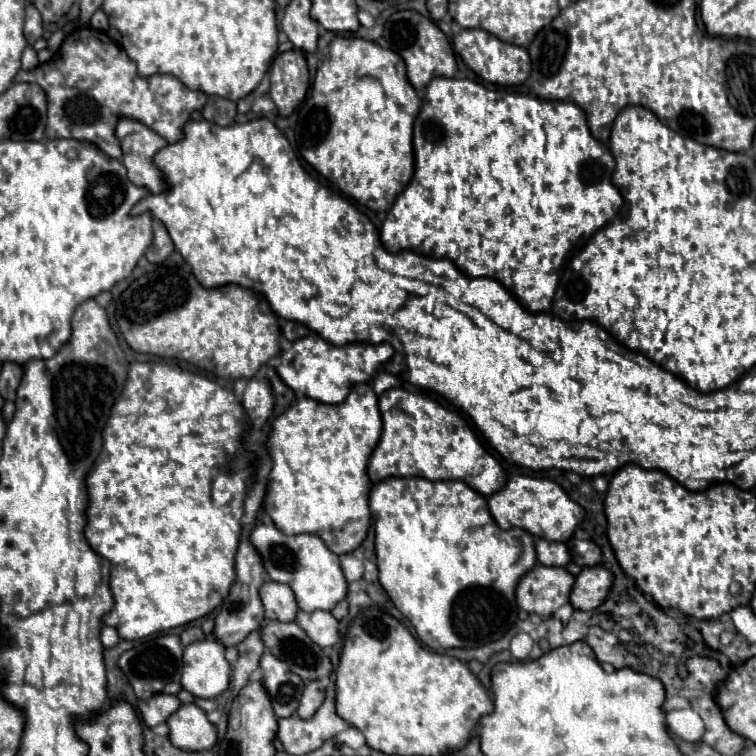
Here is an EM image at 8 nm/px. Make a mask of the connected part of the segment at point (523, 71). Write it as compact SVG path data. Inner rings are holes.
M462 29L454 37L454 49L464 59L464 63L474 73L478 73L484 81L498 83L498 85L520 85L530 75L530 57L526 47L500 41L498 37L492 37L484 29Z

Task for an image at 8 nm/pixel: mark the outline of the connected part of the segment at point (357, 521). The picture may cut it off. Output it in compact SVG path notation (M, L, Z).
M356 385L340 405L300 397L274 421L268 441L274 465L264 511L278 529L288 535L316 533L336 555L352 553L364 543L372 523L368 505L372 483L364 465L382 429L376 397L370 385Z

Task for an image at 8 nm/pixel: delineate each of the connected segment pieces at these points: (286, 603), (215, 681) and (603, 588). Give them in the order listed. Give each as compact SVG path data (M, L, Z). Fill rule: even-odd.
M266 581L260 589L260 597L264 603L266 619L296 621L296 597L292 597L292 589L288 589L288 585L276 585L274 581Z
M196 641L184 649L182 687L194 697L214 699L230 685L230 663L216 641Z
M602 565L582 569L570 593L570 605L580 611L592 611L600 607L608 599L612 581L612 573Z

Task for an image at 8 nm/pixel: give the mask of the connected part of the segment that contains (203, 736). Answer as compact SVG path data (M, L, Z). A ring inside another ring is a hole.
M180 705L180 709L168 719L170 741L184 751L202 751L212 749L218 741L216 727L208 721L206 713L190 705Z

